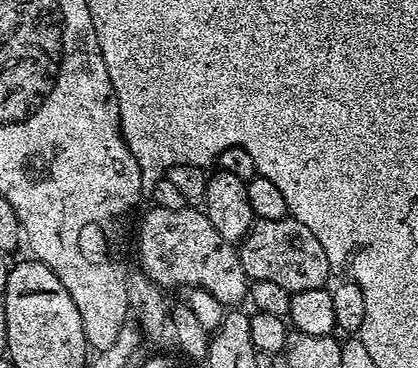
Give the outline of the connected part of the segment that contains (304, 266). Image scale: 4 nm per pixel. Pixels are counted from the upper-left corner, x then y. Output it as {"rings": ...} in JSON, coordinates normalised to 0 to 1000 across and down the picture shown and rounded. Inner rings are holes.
{"rings":[[[684,587],[677,598],[608,601],[605,622],[574,660],[572,688],[581,739],[598,761],[648,761],[648,772],[670,772],[699,802],[744,783],[770,783],[792,753],[773,663],[754,652],[734,609],[715,609],[715,598],[696,587]]]}

